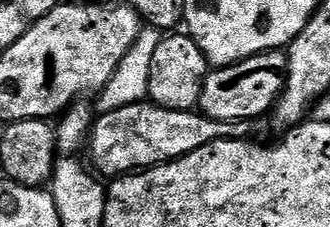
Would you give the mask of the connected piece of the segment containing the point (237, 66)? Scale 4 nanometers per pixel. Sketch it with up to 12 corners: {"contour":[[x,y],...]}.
{"contour":[[264,51],[207,74],[200,111],[261,120],[286,90],[288,55]]}

